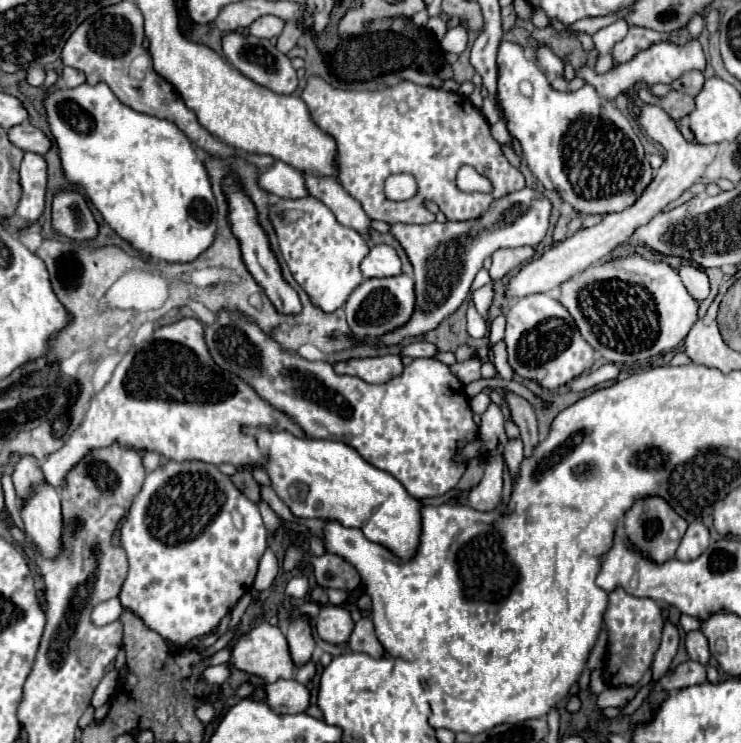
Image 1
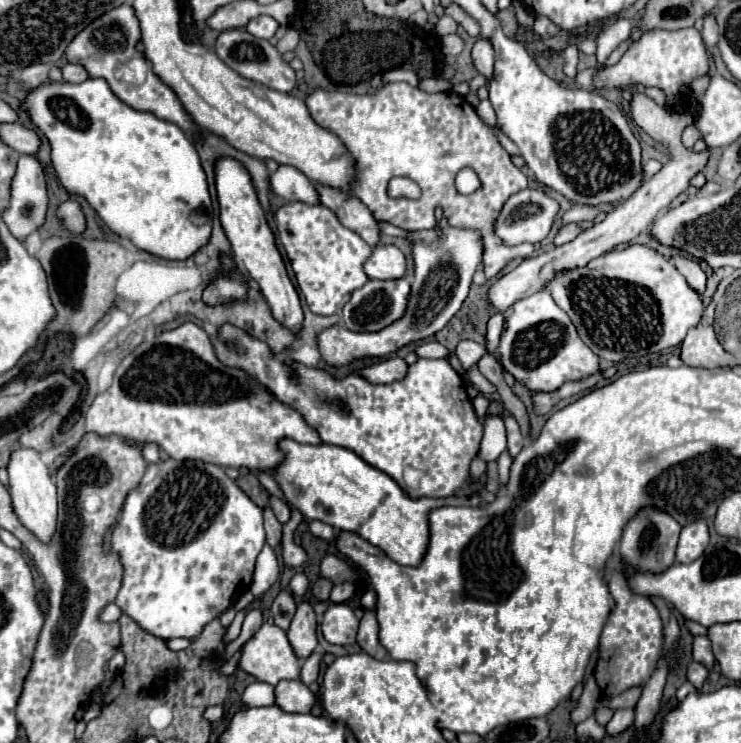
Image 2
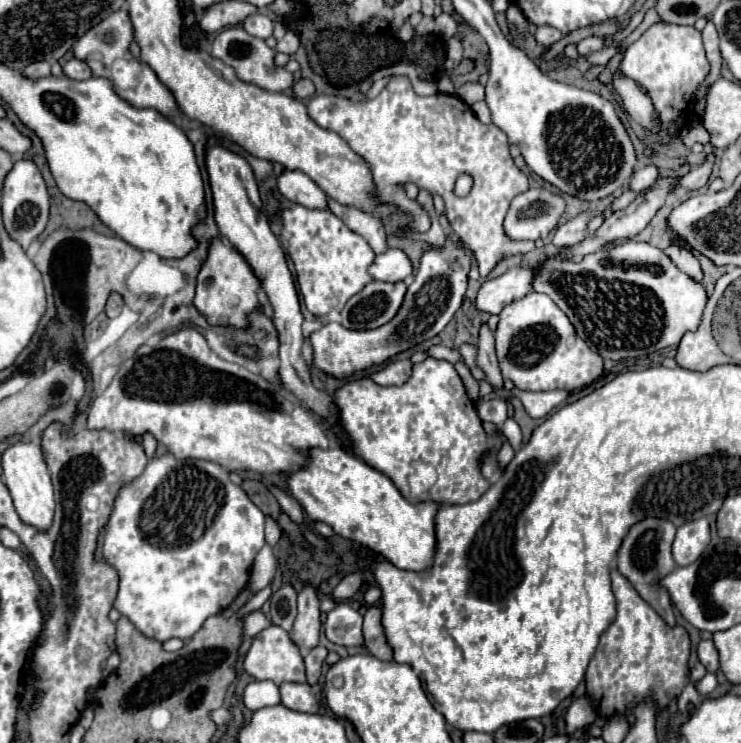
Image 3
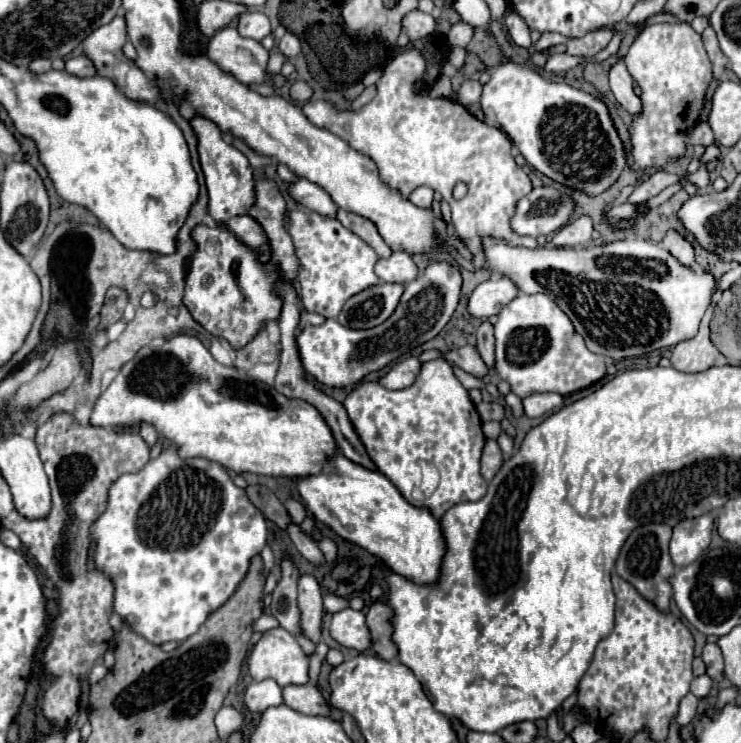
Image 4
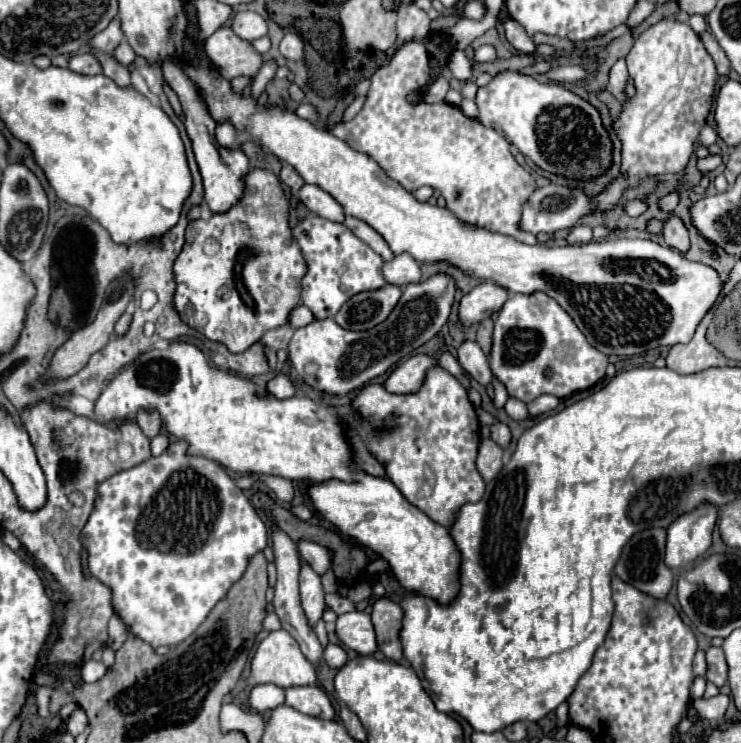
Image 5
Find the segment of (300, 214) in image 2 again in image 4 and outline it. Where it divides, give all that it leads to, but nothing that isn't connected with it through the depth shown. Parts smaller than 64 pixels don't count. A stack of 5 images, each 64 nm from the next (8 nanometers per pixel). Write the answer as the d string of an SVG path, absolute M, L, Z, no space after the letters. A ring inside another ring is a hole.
M304 208L292 210L288 218L288 234L294 240L296 258L300 262L298 282L304 310L316 312L324 318L336 318L350 296L378 284L378 276L374 274L374 264L378 260L376 252L354 232L346 230L336 218L310 210L304 212Z

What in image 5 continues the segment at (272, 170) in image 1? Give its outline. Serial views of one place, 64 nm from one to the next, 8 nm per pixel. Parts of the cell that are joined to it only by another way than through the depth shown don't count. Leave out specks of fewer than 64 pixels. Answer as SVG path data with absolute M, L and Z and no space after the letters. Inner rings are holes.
M304 184L300 188L300 202L314 214L328 218L332 222L342 222L344 220L344 210L342 206L320 186L314 184Z

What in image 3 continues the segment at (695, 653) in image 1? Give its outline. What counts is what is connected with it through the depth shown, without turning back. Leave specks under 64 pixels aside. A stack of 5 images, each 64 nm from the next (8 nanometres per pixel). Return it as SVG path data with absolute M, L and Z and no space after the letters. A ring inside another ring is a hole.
M700 640L696 652L698 652L698 660L706 666L708 672L716 672L720 668L720 664L718 664L718 652L716 652L712 640Z

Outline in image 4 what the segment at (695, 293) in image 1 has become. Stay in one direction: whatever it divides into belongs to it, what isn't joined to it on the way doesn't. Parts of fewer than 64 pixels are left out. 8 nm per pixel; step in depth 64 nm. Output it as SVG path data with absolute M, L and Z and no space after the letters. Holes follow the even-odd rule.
M668 232L664 242L662 242L662 248L668 250L678 262L682 262L682 266L696 268L696 258L694 258L692 244L686 242L678 232Z

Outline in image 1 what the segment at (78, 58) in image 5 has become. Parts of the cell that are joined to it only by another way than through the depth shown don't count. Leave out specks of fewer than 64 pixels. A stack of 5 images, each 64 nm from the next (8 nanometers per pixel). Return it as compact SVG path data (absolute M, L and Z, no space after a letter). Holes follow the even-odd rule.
M64 68L62 70L62 86L74 88L74 86L80 86L84 82L86 82L86 78L80 70L76 70L76 68Z

